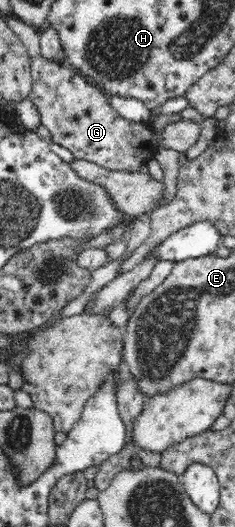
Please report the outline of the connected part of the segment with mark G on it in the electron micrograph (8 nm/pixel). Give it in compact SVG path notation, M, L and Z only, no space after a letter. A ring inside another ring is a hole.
M41 55L31 59L30 101L40 114L40 125L50 134L50 140L65 147L74 160L82 159L112 171L146 172L148 161L155 159L159 149L182 153L197 142L201 125L188 119L170 122L162 131L153 130L150 122L124 119L109 102L109 95L76 69Z

